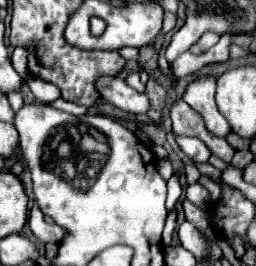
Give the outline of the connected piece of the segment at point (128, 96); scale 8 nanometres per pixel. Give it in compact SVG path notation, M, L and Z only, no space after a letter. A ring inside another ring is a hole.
M100 77L96 87L100 89L100 95L110 105L114 105L126 113L142 115L142 113L148 113L148 109L150 109L148 97L144 93L138 93L132 87L128 87L124 83L124 79L120 79L120 77Z

